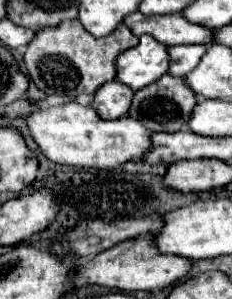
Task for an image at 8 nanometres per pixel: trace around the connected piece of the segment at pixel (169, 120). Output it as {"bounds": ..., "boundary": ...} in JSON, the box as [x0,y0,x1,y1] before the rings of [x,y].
{"bounds":[129,73,197,133],"boundary":[[[165,73],[159,81],[155,81],[153,85],[147,85],[135,93],[133,105],[129,109],[129,117],[137,117],[151,131],[167,131],[167,133],[185,131],[195,105],[197,105],[195,93],[185,83],[185,79]]]}

